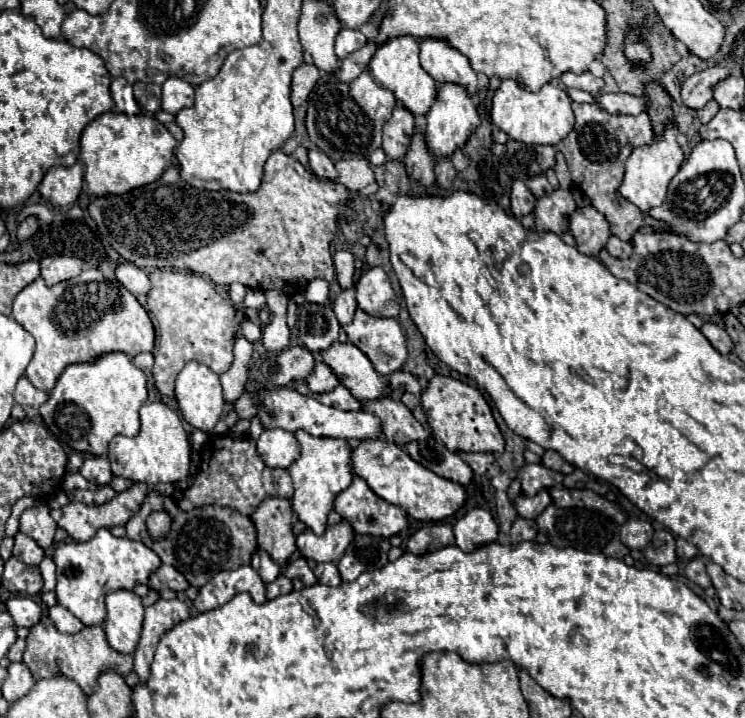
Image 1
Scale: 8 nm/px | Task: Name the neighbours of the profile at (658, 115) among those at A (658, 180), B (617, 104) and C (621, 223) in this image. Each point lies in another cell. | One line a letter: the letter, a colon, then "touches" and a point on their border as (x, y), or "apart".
A: touches (664, 130)
B: touches (647, 102)
C: touches (651, 124)

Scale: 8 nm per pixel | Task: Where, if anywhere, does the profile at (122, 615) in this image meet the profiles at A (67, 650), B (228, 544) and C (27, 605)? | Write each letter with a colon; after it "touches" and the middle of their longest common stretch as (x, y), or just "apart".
A: touches (110, 645)
B: apart
C: apart

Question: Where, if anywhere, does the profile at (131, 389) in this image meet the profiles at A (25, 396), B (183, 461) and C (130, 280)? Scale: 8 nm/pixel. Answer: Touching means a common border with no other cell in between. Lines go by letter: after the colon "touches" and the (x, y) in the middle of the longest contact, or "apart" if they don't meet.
A: touches (42, 404)
B: touches (128, 436)
C: apart

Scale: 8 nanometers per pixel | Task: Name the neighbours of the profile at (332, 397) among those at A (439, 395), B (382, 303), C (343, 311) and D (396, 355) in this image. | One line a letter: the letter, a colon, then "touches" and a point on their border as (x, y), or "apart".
A: apart
B: apart
C: apart
D: apart

